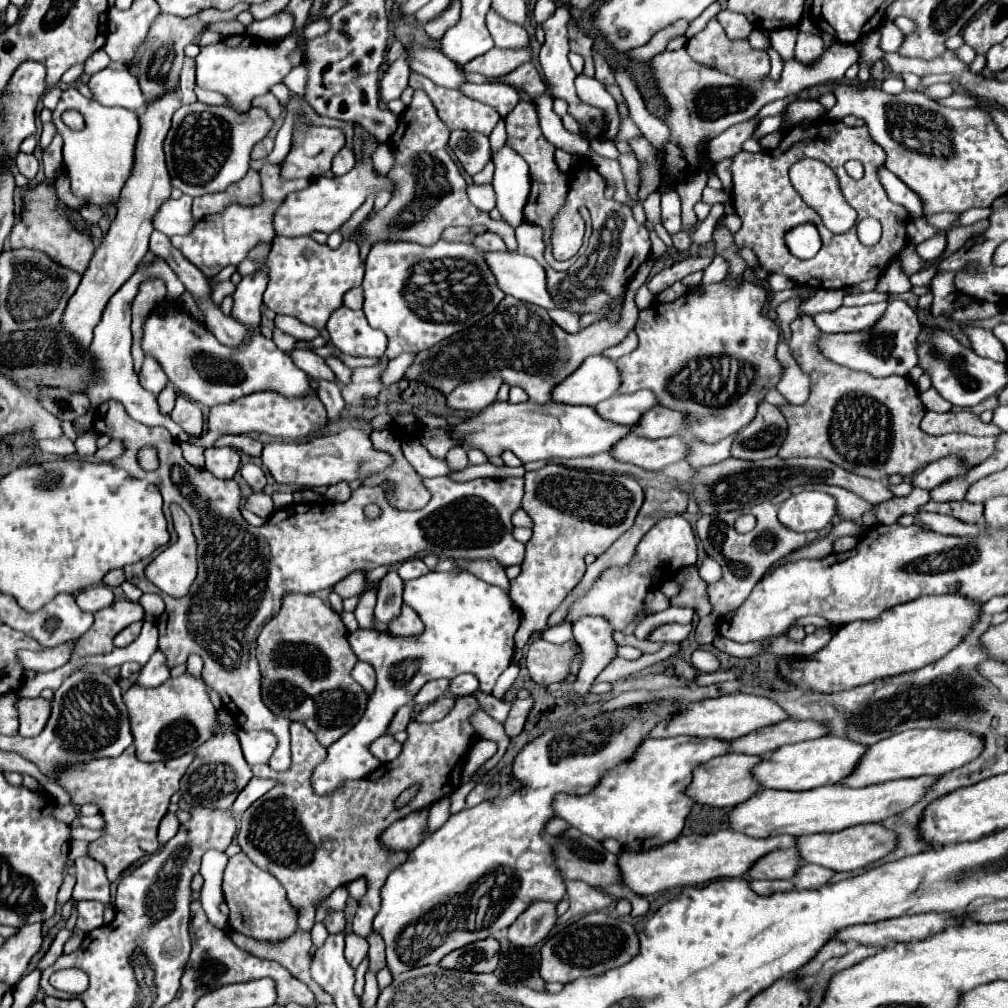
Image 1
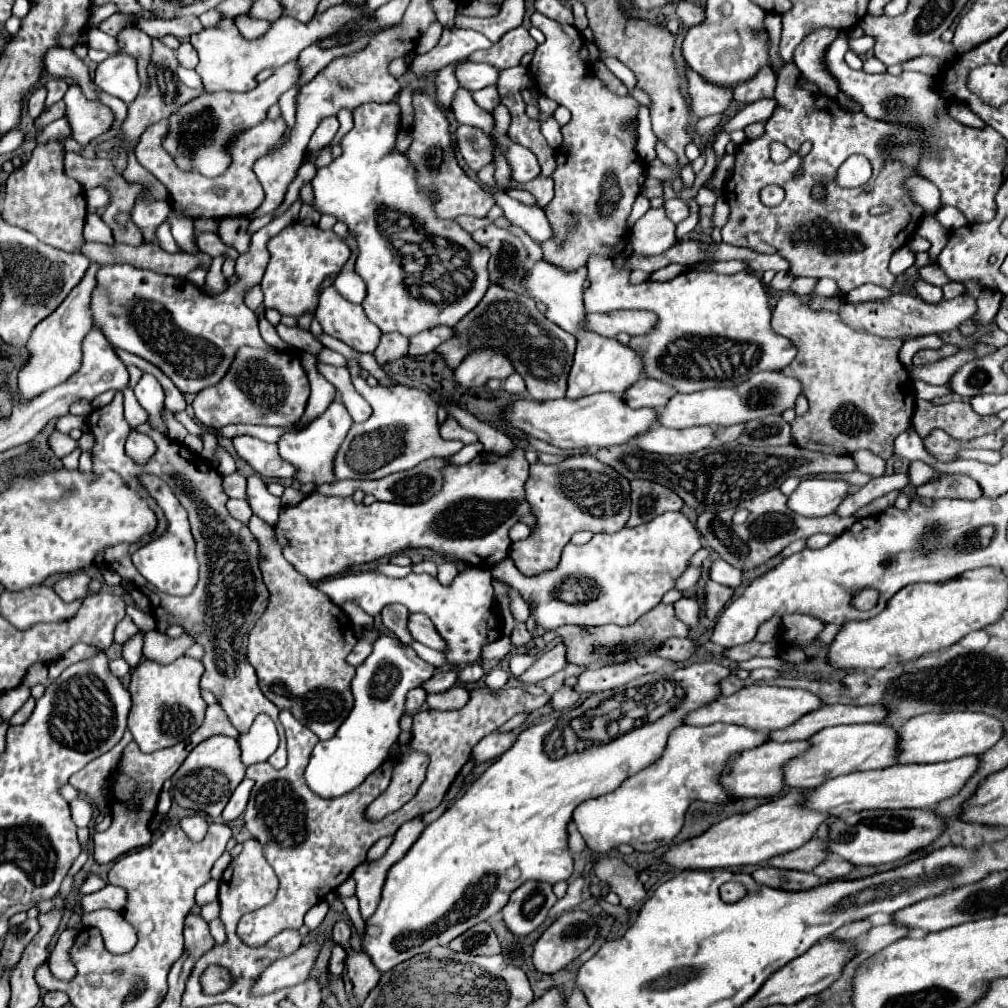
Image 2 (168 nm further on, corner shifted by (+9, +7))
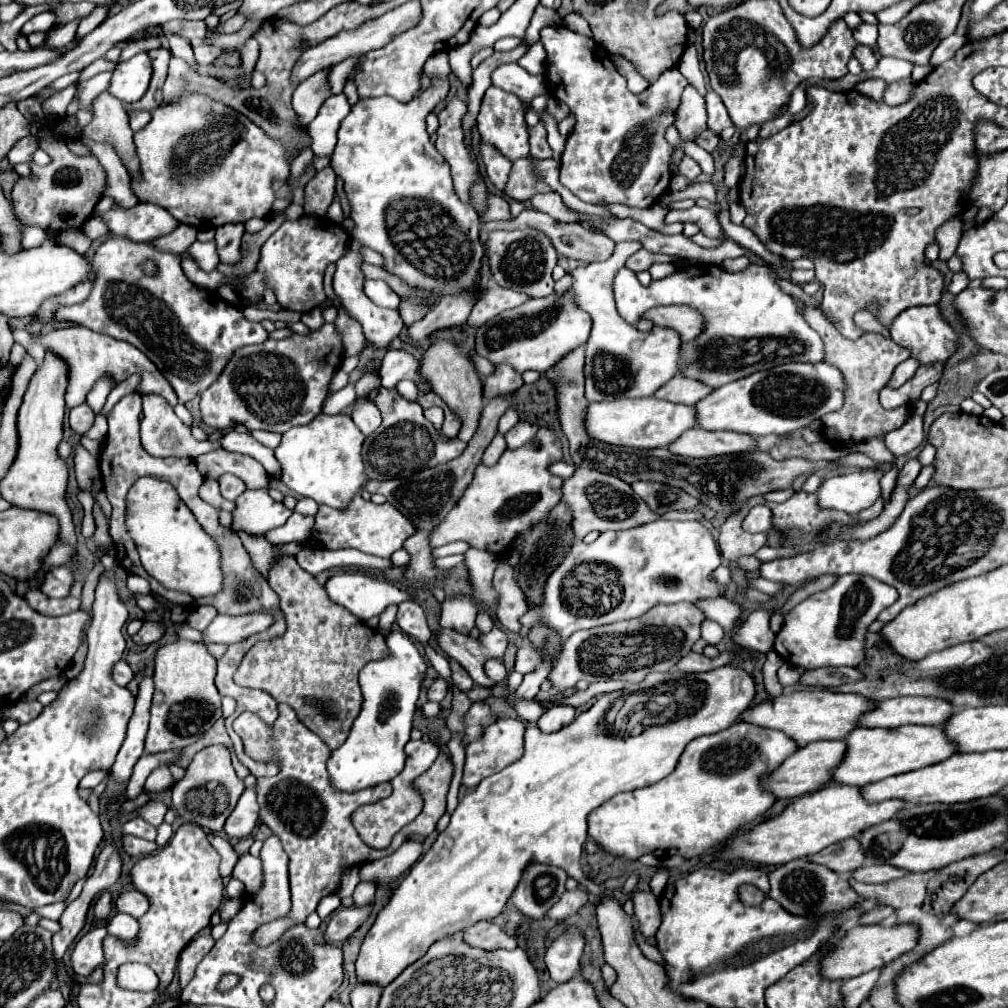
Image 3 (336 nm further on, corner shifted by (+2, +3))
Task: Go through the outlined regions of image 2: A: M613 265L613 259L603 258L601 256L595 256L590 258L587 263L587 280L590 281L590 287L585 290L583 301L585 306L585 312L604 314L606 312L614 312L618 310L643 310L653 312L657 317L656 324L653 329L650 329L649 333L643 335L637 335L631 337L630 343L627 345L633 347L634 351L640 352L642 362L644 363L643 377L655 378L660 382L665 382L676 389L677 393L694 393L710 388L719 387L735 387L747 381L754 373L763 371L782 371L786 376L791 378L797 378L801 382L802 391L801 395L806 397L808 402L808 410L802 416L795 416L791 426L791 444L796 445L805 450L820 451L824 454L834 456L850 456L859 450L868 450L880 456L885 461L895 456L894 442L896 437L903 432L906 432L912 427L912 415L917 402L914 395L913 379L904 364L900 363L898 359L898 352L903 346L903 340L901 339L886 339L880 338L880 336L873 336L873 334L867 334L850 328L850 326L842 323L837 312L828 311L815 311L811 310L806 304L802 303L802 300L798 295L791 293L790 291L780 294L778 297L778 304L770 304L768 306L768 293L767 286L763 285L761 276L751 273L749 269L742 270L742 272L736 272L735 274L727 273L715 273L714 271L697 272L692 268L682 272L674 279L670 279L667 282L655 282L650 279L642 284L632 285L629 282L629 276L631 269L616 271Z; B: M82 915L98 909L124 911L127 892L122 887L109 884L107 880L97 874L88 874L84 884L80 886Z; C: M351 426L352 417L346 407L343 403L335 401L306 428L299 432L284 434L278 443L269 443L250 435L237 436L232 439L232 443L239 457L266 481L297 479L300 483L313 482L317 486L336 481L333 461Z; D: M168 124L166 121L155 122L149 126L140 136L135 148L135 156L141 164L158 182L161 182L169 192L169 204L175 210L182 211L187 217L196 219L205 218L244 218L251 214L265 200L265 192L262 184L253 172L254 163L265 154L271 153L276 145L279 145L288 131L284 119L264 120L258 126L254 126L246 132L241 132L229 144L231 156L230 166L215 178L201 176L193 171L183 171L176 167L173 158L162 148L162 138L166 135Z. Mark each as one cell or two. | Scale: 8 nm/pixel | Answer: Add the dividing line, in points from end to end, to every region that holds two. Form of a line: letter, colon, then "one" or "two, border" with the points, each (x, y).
A: two, border (772, 306), (770, 325), (778, 333), (787, 337), (796, 348), (795, 355), (782, 370)
B: two, border (108, 882), (91, 893), (81, 895)
C: two, border (277, 443), (278, 452), (296, 470), (295, 478)
D: one

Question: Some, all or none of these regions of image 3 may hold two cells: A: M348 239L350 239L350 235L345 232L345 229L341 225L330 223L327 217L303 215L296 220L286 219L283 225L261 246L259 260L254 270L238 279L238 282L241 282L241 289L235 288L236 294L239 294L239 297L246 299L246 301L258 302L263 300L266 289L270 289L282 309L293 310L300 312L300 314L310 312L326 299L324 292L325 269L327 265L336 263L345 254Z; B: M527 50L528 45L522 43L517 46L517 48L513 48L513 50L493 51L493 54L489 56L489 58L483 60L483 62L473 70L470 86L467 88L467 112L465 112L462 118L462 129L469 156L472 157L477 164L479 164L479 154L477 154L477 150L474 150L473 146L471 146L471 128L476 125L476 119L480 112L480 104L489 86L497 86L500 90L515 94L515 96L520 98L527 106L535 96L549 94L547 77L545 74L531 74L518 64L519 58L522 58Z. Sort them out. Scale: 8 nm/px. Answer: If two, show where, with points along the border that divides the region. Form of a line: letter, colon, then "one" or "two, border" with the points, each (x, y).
A: one
B: two, border (517, 63), (509, 62), (499, 65), (490, 74), (492, 84)

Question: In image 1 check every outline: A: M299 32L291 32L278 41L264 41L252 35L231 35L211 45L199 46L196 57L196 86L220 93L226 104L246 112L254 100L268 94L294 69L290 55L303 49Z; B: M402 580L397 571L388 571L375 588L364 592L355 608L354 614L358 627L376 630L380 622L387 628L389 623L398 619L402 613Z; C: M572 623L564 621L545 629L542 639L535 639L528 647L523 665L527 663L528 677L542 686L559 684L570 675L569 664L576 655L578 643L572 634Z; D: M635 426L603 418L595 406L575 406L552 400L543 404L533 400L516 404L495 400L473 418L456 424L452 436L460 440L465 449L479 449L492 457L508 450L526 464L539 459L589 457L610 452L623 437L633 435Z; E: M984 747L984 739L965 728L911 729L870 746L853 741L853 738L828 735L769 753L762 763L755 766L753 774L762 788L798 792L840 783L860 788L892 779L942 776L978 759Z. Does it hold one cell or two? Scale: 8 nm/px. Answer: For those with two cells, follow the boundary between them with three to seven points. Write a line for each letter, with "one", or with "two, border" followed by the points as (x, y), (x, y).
A: one
B: two, border (379, 583), (373, 609), (373, 619), (377, 623)
C: two, border (542, 638), (558, 644), (562, 644), (570, 639), (573, 640)
D: one
E: two, border (869, 746), (850, 775), (840, 782)

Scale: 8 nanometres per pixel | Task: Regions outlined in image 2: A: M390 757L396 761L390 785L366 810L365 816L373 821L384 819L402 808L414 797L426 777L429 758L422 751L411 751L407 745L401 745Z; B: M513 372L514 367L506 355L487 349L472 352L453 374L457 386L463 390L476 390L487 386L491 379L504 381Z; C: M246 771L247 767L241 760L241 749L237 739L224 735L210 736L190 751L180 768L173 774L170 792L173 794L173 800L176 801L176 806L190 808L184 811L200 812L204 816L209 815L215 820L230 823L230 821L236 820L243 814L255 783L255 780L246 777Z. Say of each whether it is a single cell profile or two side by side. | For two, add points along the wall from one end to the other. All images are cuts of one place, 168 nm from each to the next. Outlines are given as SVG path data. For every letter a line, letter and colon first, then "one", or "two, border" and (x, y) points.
A: one
B: one
C: two, border (245, 776), (237, 784), (225, 803), (220, 819)

